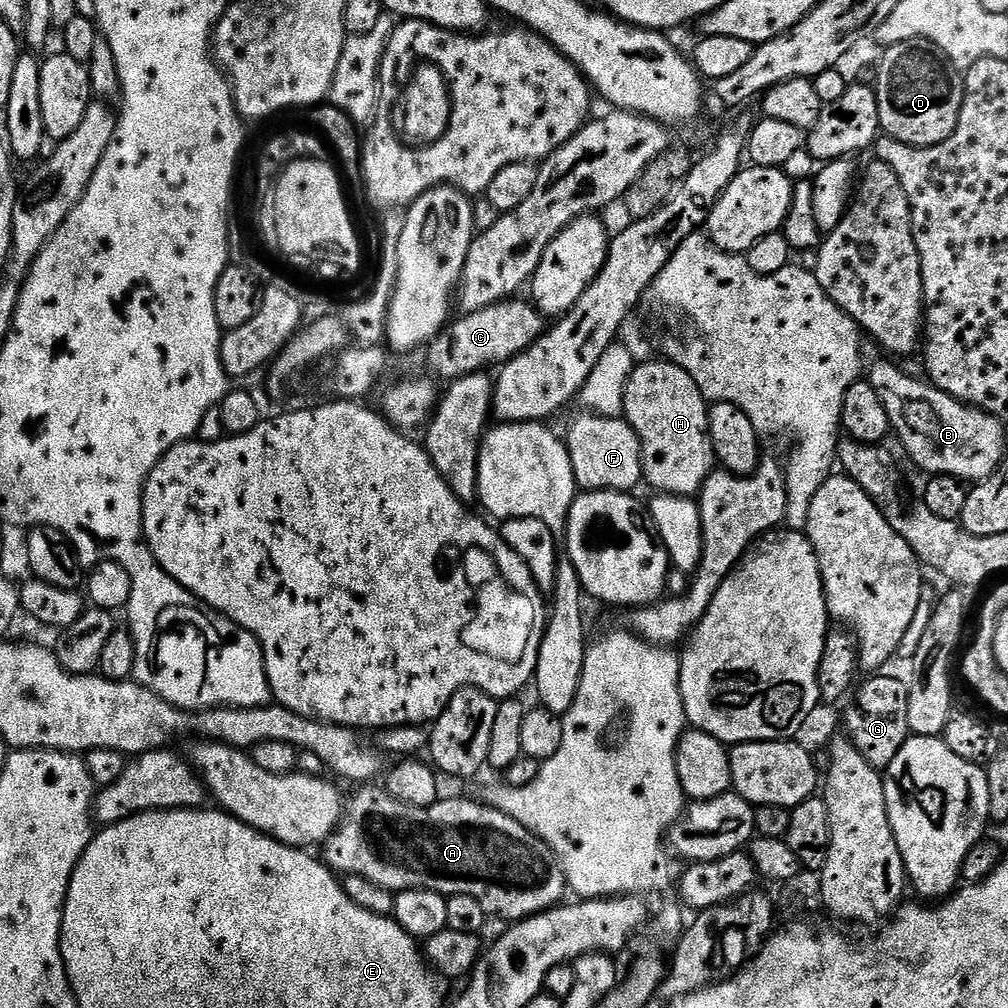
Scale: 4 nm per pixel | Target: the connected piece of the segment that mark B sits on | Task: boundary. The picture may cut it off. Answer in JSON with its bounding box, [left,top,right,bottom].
[866,359,1005,482]

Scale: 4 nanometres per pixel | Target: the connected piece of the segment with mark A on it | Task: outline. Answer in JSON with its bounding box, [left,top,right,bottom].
[322,786,566,922]

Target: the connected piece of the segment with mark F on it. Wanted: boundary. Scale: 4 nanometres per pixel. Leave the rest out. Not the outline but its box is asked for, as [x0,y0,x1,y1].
[566,414,644,492]

